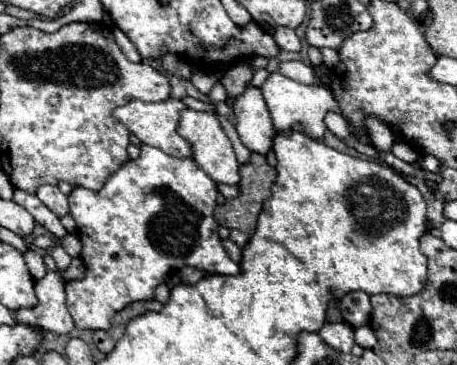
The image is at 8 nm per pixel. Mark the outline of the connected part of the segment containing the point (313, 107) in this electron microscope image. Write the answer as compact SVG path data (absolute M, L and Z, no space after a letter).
M279 72L269 74L269 78L261 86L261 92L263 92L267 108L271 112L275 130L289 130L295 122L301 122L303 128L305 128L305 132L309 136L319 138L327 130L325 124L323 124L325 114L331 112L331 110L341 110L329 88L325 88L325 86L313 86L313 84L301 84L297 80L291 80L287 76L279 74Z

